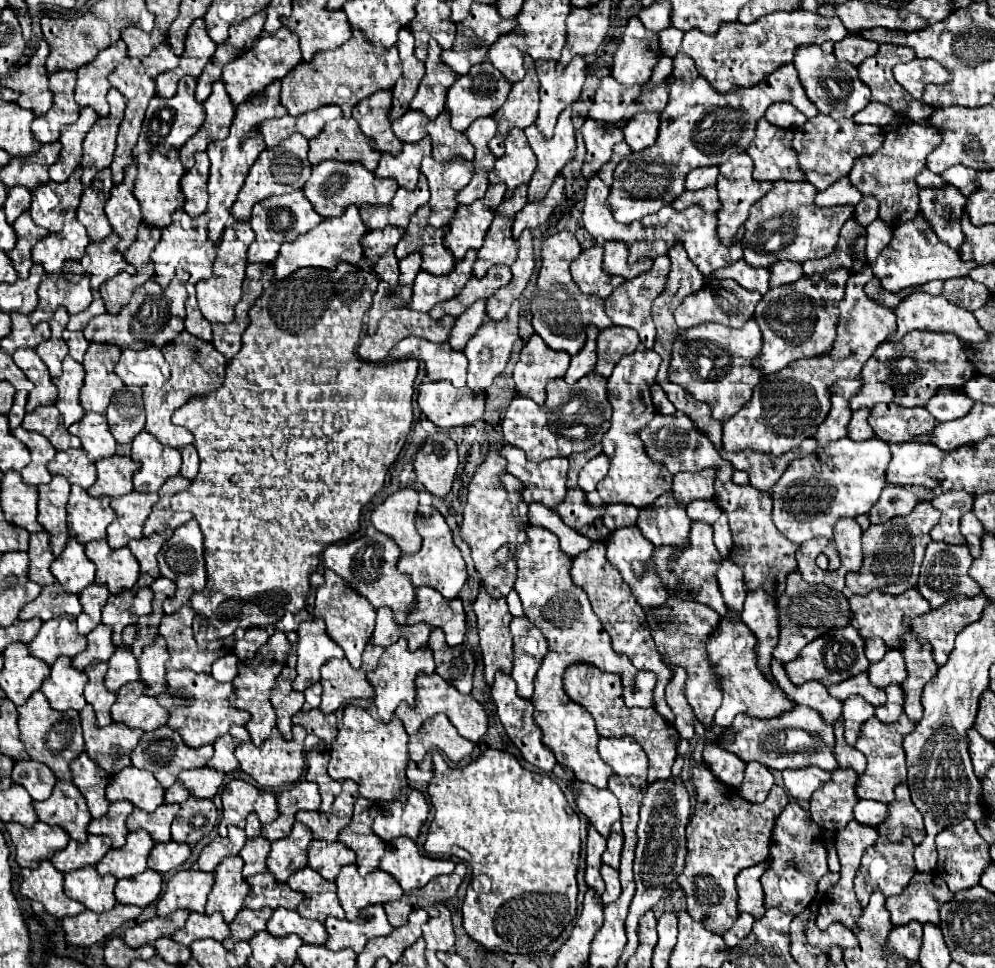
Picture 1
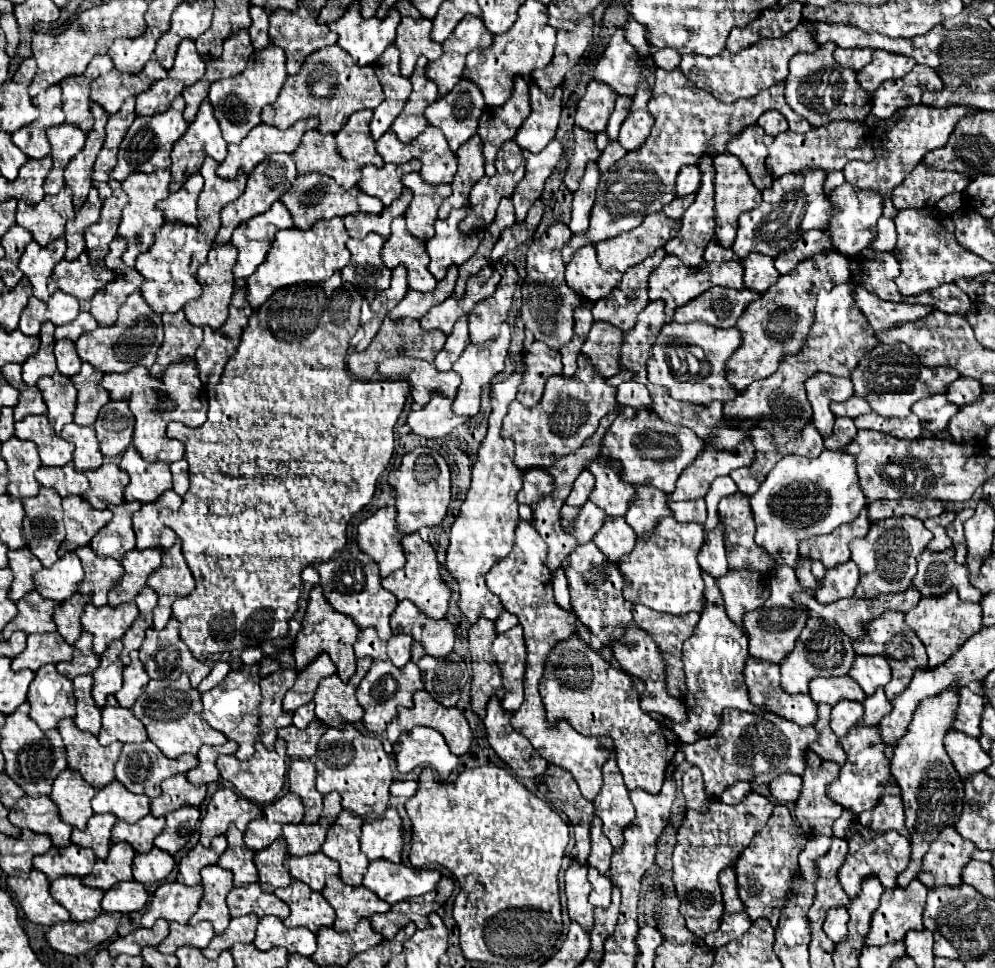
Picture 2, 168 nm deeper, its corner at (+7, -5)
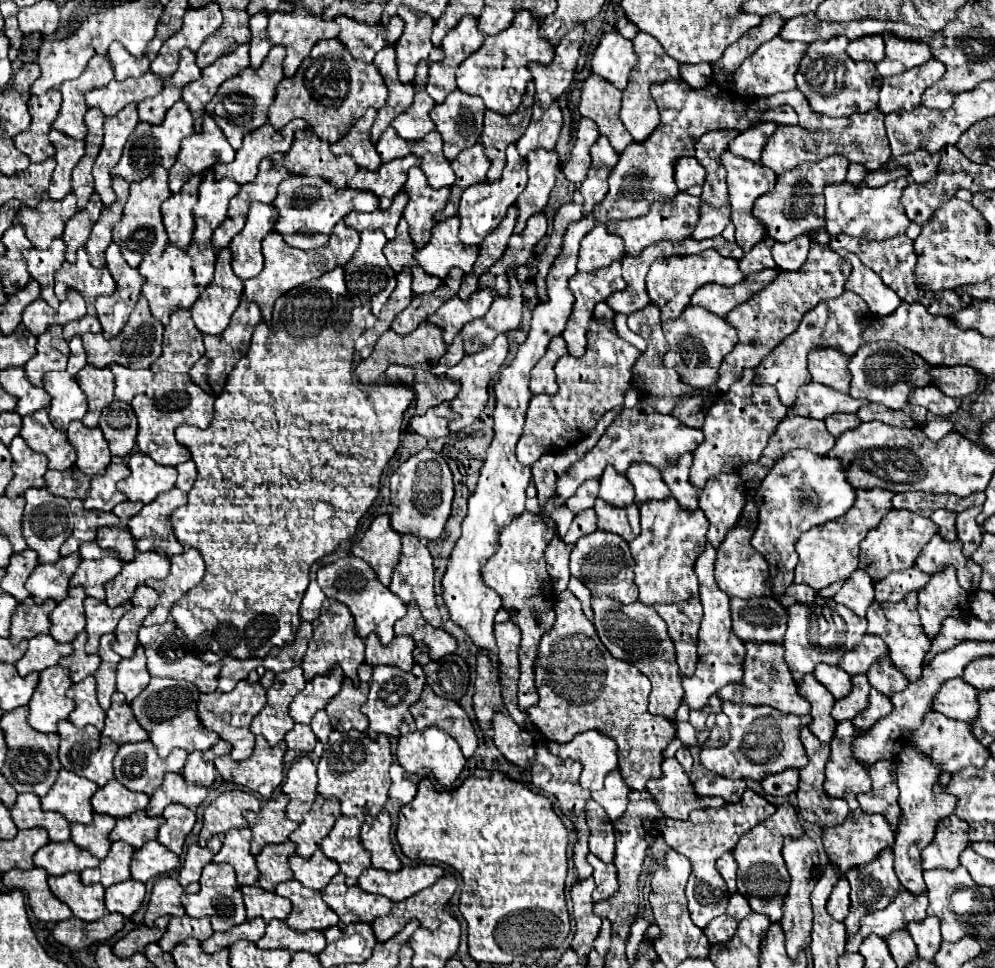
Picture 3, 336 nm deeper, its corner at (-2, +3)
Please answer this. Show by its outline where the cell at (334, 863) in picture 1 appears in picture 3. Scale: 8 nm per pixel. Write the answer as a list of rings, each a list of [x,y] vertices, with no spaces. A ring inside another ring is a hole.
[[[317,850],[307,860],[293,854],[289,858],[289,866],[301,884],[315,890],[323,890],[329,884],[329,880],[339,872],[339,864],[335,864],[335,860],[327,860],[327,856],[323,856],[321,850]]]

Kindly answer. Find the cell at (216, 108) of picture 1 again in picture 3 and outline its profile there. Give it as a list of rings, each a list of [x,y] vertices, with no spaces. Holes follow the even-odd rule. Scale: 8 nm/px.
[[[203,116],[203,130],[187,136],[183,140],[177,162],[169,170],[169,188],[171,192],[179,192],[181,186],[191,178],[191,174],[201,174],[213,164],[231,162],[235,158],[235,150],[223,136],[223,130],[215,124],[213,116]]]

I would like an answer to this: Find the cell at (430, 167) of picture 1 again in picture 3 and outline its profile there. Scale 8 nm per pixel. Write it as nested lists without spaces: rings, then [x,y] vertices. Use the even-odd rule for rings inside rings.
[[[411,168],[409,178],[403,188],[409,194],[409,204],[405,206],[405,220],[409,222],[411,240],[423,248],[431,238],[431,228],[435,226],[435,212],[443,210],[449,200],[449,188],[431,188],[421,168]]]

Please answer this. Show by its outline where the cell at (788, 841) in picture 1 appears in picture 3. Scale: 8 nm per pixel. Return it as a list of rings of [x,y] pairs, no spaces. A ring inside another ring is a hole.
[[[783,802],[781,806],[777,806],[777,812],[771,818],[767,818],[765,822],[749,830],[733,850],[733,856],[739,864],[737,868],[739,894],[743,894],[749,900],[753,912],[767,914],[771,922],[779,922],[783,918],[783,896],[787,894],[787,888],[789,888],[787,866],[783,864],[783,856],[781,856],[783,842],[787,836],[799,838],[803,834],[805,832],[799,822],[797,810],[789,802]]]

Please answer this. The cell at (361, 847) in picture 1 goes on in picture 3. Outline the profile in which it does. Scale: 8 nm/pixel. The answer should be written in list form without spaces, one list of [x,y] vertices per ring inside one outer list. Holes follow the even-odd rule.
[[[339,816],[333,830],[321,842],[321,850],[325,856],[339,862],[341,872],[347,876],[347,884],[357,884],[359,874],[371,866],[371,854],[363,848],[359,840],[361,822],[349,816]]]

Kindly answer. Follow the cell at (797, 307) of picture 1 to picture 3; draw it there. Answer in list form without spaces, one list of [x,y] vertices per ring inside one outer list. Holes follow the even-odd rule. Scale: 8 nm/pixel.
[[[813,244],[809,258],[799,270],[795,272],[779,270],[779,276],[775,276],[775,280],[769,286],[765,286],[761,292],[751,296],[751,300],[733,308],[725,316],[725,320],[737,328],[739,342],[723,358],[723,364],[719,368],[717,388],[721,392],[727,392],[727,388],[743,376],[743,370],[757,368],[767,358],[767,354],[785,340],[785,336],[797,330],[801,318],[809,312],[809,308],[815,308],[821,300],[835,298],[835,294],[841,294],[845,290],[849,272],[851,264],[847,264],[847,260],[843,260],[841,254],[837,254],[829,246]]]

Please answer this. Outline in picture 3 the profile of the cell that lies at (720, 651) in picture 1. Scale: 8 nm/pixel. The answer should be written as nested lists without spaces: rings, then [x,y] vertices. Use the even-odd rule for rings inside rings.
[[[707,544],[705,552],[697,558],[695,562],[695,572],[699,576],[699,594],[701,594],[701,604],[705,608],[705,616],[701,620],[701,630],[699,630],[699,642],[697,642],[697,670],[691,678],[683,678],[683,688],[685,688],[685,702],[691,710],[701,710],[709,704],[711,696],[717,696],[719,690],[727,684],[743,684],[743,656],[745,656],[745,644],[733,634],[731,628],[731,598],[719,590],[713,578],[715,570],[715,548]]]

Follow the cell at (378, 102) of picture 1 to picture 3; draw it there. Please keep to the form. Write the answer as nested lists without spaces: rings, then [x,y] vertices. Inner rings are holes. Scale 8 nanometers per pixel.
[[[375,108],[367,110],[367,114],[363,116],[363,120],[357,120],[355,126],[341,140],[337,140],[331,146],[331,150],[335,152],[335,156],[349,154],[349,156],[355,158],[355,162],[359,164],[359,168],[367,168],[367,170],[379,168],[383,162],[379,160],[379,154],[375,152],[375,144],[369,138],[369,130],[373,126],[375,116],[377,116]]]

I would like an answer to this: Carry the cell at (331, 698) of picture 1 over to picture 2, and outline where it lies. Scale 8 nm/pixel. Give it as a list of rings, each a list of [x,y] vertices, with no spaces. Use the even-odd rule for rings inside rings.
[[[328,676],[318,684],[316,692],[316,716],[330,728],[344,728],[346,724],[360,722],[364,712],[356,702],[356,688],[348,682],[344,684],[338,676]]]

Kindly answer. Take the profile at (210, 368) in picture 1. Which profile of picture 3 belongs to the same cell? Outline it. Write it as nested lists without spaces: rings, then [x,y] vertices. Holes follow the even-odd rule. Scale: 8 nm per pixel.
[[[171,378],[171,380],[159,380],[159,390],[155,390],[153,396],[139,394],[131,400],[131,406],[135,410],[137,406],[137,420],[139,420],[139,434],[137,434],[137,448],[151,456],[157,464],[165,466],[177,466],[181,462],[187,462],[191,454],[183,444],[175,440],[175,428],[179,424],[191,424],[197,428],[207,428],[213,420],[213,402],[215,394],[203,392],[191,378]]]

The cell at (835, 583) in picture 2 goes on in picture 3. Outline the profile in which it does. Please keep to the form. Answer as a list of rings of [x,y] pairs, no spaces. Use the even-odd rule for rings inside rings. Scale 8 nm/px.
[[[855,570],[841,586],[841,590],[833,596],[835,602],[845,604],[857,616],[865,616],[867,608],[873,602],[873,580],[863,570]]]

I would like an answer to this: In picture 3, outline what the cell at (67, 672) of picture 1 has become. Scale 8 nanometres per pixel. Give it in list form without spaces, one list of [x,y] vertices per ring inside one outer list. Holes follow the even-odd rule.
[[[51,666],[51,668],[45,668],[41,674],[39,674],[39,684],[29,700],[29,724],[39,730],[39,732],[55,732],[57,730],[57,722],[59,720],[65,720],[73,710],[75,710],[75,702],[67,698],[67,690],[71,688],[71,678],[69,678],[69,672],[67,668],[63,666]]]

